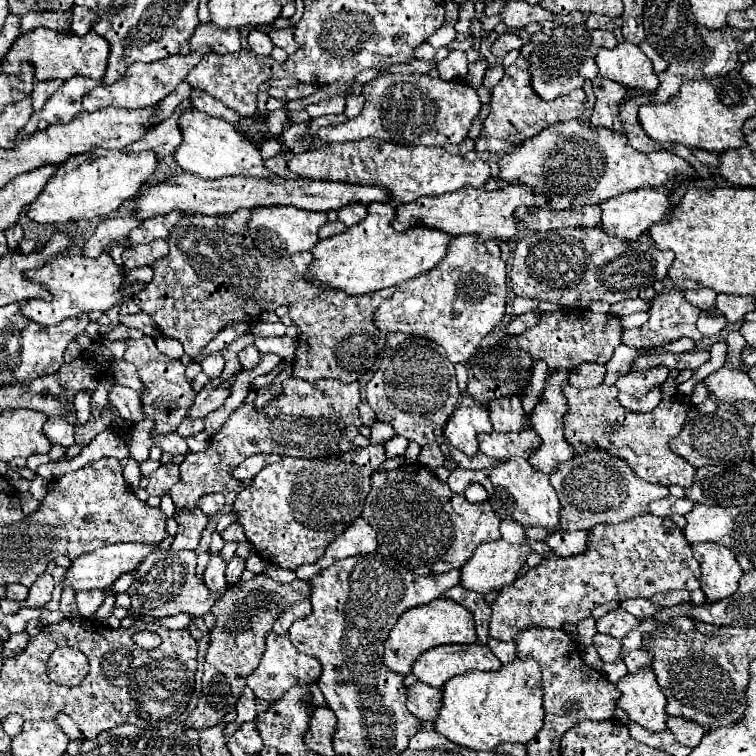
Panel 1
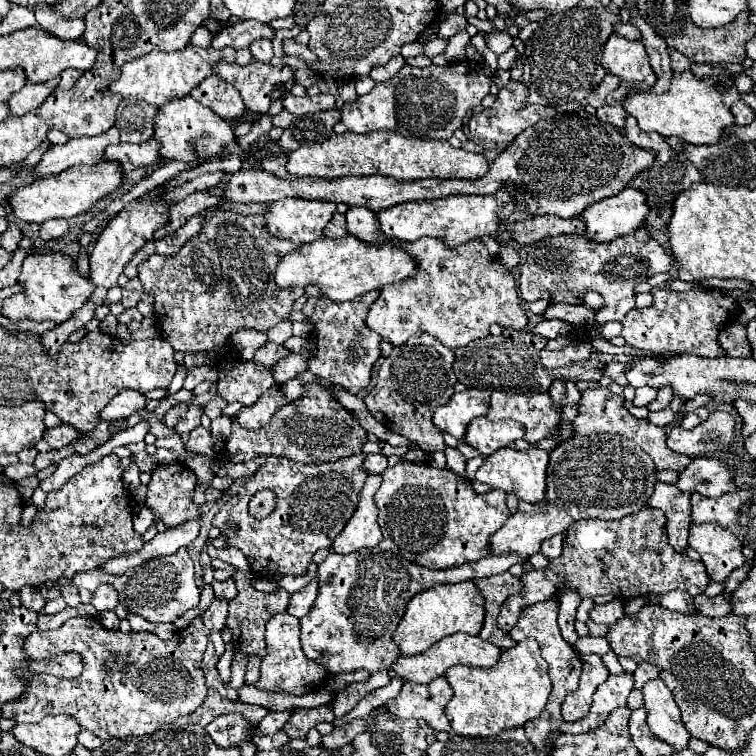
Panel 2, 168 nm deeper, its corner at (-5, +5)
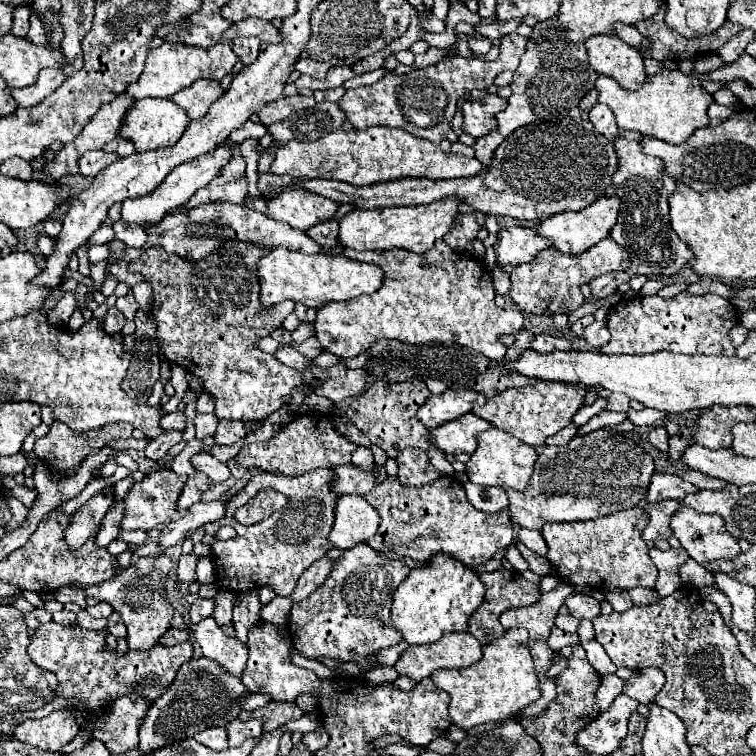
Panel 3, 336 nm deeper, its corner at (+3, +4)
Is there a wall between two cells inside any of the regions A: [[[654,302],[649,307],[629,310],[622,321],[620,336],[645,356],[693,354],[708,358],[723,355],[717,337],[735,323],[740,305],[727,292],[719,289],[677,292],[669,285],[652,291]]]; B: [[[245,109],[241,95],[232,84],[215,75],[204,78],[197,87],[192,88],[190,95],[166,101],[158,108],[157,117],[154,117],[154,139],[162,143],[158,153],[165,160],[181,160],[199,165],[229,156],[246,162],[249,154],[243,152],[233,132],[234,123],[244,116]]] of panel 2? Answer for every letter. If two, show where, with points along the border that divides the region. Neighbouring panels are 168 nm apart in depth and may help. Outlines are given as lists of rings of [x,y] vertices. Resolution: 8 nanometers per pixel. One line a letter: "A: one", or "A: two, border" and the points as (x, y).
A: one
B: two, border (190, 94), (198, 102), (207, 105), (218, 115), (233, 123)

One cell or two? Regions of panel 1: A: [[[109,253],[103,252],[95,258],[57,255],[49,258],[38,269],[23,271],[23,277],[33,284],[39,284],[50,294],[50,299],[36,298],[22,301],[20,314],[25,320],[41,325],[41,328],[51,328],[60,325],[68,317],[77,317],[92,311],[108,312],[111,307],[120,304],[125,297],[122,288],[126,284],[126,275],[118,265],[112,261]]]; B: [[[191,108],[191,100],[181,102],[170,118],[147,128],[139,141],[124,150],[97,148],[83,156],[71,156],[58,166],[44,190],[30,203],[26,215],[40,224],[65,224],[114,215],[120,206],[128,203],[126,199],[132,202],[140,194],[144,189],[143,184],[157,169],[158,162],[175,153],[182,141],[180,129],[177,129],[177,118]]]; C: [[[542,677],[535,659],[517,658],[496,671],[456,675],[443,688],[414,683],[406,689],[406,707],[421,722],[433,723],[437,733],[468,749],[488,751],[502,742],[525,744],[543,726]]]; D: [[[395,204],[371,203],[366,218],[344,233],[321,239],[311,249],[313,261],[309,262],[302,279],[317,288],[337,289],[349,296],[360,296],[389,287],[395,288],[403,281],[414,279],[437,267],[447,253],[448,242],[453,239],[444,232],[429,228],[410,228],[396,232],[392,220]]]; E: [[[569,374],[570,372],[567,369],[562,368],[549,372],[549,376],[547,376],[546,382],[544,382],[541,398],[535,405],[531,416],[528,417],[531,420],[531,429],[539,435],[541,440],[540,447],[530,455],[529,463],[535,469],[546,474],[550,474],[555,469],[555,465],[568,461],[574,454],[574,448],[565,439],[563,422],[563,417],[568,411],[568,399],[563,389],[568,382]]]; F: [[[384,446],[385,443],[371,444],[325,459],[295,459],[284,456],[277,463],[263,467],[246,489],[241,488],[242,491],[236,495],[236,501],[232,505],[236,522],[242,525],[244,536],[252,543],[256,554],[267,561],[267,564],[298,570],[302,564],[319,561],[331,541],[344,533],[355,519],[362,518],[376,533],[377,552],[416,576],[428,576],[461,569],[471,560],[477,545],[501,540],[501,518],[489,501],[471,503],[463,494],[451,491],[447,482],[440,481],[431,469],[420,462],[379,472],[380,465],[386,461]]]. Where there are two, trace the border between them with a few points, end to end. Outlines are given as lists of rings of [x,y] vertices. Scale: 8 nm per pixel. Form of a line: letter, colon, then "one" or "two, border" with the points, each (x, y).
A: one
B: two, border (122, 151), (150, 151), (158, 161)
C: two, border (443, 688), (441, 707), (433, 723)
D: one
E: one
F: two, border (377, 471), (370, 478), (370, 490), (364, 499), (360, 513), (361, 517)

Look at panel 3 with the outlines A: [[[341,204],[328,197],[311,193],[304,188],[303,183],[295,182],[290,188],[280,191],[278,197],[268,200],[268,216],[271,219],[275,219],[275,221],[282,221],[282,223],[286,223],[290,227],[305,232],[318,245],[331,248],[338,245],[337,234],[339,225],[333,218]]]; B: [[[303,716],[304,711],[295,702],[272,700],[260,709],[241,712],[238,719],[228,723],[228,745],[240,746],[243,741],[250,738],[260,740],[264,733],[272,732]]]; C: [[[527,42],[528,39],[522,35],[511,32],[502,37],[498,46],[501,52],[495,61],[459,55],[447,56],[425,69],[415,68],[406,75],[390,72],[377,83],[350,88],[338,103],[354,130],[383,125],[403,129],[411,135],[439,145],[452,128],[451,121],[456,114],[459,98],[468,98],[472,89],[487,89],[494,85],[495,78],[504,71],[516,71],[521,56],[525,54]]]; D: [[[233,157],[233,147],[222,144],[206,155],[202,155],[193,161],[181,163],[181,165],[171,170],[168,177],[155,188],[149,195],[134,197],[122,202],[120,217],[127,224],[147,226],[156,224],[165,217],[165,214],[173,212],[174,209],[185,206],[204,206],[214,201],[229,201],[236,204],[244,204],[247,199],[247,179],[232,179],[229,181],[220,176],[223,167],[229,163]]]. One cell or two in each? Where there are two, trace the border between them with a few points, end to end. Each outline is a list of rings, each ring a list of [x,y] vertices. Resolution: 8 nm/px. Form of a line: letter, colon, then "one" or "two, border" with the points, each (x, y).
A: two, border (332, 219), (328, 218), (317, 222), (312, 227), (303, 231)
B: two, border (239, 718), (256, 719), (261, 724), (261, 729), (264, 732)
C: one
D: two, border (219, 176), (215, 176), (205, 186), (199, 188), (185, 202), (185, 205)

